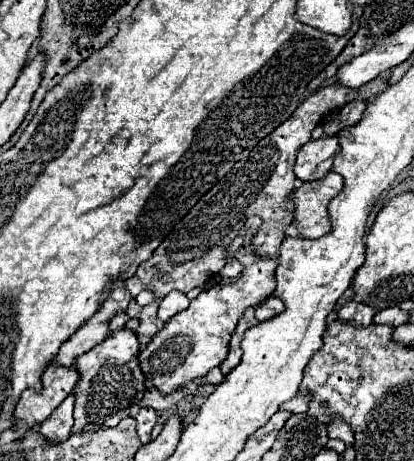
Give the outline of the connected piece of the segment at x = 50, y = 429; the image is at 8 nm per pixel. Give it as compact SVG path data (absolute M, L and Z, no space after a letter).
M69 395L47 419L47 423L41 423L39 433L45 437L47 443L63 443L71 435L71 423L73 423L73 395Z

